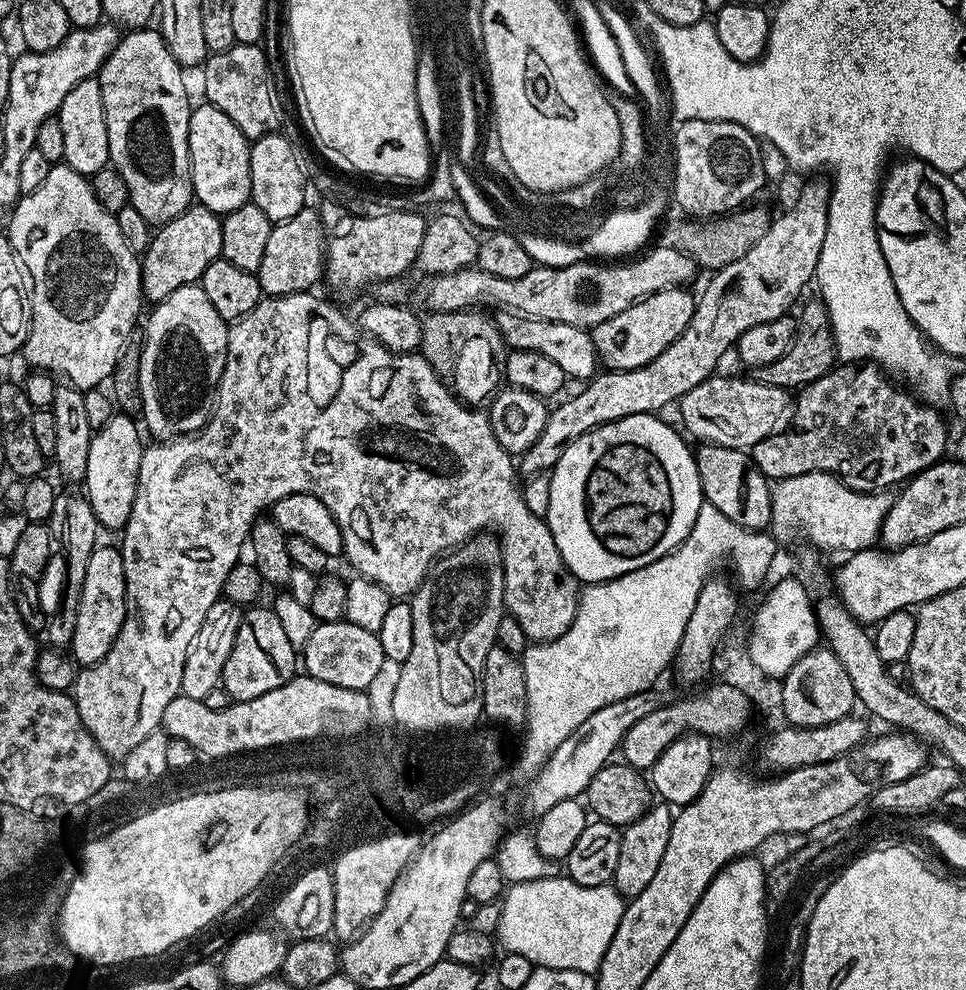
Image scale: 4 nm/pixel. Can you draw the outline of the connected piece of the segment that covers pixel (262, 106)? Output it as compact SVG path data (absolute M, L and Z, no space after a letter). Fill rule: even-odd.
M237 44L225 52L213 52L203 65L204 96L213 104L249 141L263 140L275 133L280 124L280 108L272 93L272 80L268 77L268 60L260 44Z

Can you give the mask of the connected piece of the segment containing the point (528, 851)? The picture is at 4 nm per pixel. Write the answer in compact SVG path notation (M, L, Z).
M507 833L496 850L499 869L507 883L521 882L503 893L500 917L494 936L504 952L522 954L538 968L578 970L595 974L600 969L606 946L622 922L625 897L611 883L602 886L582 886L567 875L548 876L545 880L530 880L536 868L547 867L547 860L537 852L531 833Z

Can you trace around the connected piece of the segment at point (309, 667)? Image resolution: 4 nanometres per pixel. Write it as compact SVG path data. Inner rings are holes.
M347 618L317 623L302 649L303 671L339 688L371 689L384 667L386 661L379 635L354 626Z

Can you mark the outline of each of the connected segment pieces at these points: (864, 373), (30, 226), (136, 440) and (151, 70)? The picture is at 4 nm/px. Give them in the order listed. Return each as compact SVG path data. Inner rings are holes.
M844 362L833 367L829 375L804 385L795 393L787 430L762 438L750 450L756 469L772 482L798 474L830 472L839 476L846 486L869 493L891 489L891 484L903 485L931 464L940 463L950 448L947 426L940 424L931 407L925 406L907 391L899 392L887 379L891 380L879 364Z
M61 162L53 164L49 167L46 182L42 182L42 186L37 192L30 192L21 195L11 209L12 217L8 220L8 229L6 235L8 241L12 243L12 250L16 254L17 261L22 265L25 273L32 272L36 268L36 260L40 264L44 264L52 256L52 261L48 264L48 272L44 272L40 276L40 280L44 283L44 289L41 290L40 296L31 297L30 300L30 319L28 322L28 338L26 341L26 353L28 352L28 360L37 369L59 374L64 372L63 379L71 384L73 388L81 390L96 390L101 387L100 384L109 379L116 365L118 354L122 350L122 346L126 342L126 338L133 335L136 319L140 316L140 300L142 301L142 264L138 259L137 253L130 250L130 246L126 246L126 238L122 238L122 234L118 230L118 222L115 215L106 211L102 206L102 202L98 202L96 191L92 188L92 181L87 176L78 174L75 170L68 167L67 164Z
M113 414L102 427L95 429L90 442L86 474L82 484L83 487L88 487L86 489L88 504L96 515L96 523L101 529L123 529L134 506L142 443L140 444L140 432L132 420L135 419L128 414Z
M145 26L139 30L132 30L127 34L121 35L119 42L116 43L116 49L112 51L110 58L106 58L106 62L100 67L98 79L100 89L102 90L102 106L106 114L108 158L111 167L115 168L118 175L122 178L122 182L126 182L128 203L136 211L136 214L149 222L163 222L165 220L172 220L176 216L181 216L187 208L193 207L194 204L192 167L190 166L190 154L188 153L188 127L192 117L192 108L190 103L188 104L188 88L184 85L185 69L180 67L180 63L176 61L174 54L170 54L164 37L160 35L159 31L152 29L151 32L150 29L151 27Z

